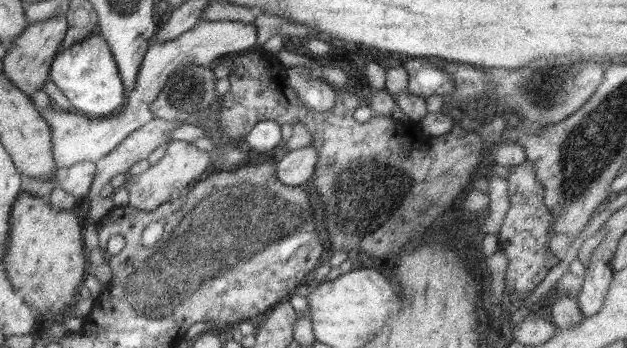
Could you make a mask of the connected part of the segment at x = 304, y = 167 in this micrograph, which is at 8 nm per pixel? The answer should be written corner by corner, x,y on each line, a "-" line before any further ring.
312,146
288,150
276,163
276,177
287,186
301,186
313,175
316,165
316,149

